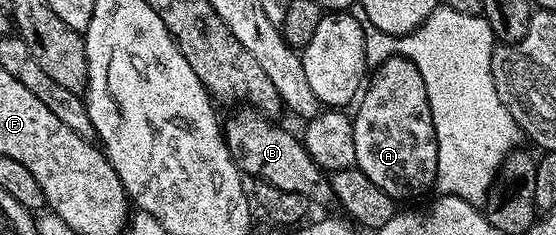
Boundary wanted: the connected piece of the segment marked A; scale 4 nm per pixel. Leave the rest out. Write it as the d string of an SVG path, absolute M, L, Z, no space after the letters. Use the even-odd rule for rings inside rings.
M391 56L376 65L374 72L377 73L374 74L373 81L370 84L368 81L356 105L357 116L352 117L357 159L355 166L363 174L367 174L367 178L371 178L371 182L375 182L379 190L393 197L394 201L401 202L408 196L417 196L429 187L434 187L437 178L437 135L433 129L433 115L429 109L425 83L412 61L406 60L404 56Z

